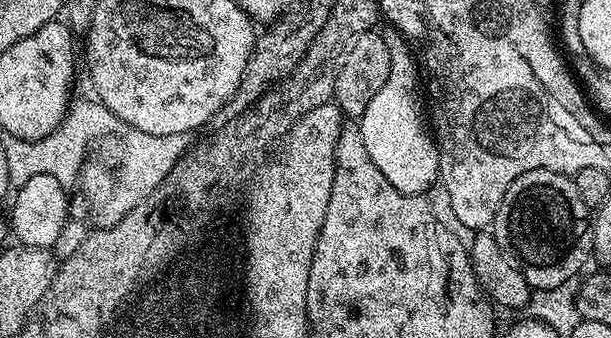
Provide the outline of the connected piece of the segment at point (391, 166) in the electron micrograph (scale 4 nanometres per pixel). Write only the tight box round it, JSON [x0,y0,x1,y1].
[357,32,439,196]

